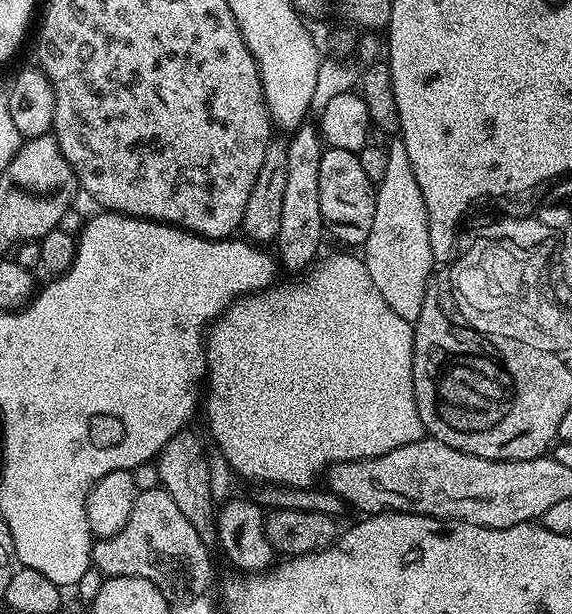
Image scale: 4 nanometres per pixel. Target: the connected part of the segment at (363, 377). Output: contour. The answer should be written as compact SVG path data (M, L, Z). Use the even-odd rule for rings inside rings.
M345 253L349 255L333 255L326 263L318 262L312 268L313 276L306 283L301 283L298 287L281 287L276 289L266 289L258 291L252 295L246 295L237 300L232 307L225 310L225 314L220 315L218 319L213 320L207 331L207 346L205 348L205 362L207 364L207 403L209 399L209 431L213 434L216 450L221 452L221 456L229 462L234 476L245 479L254 479L257 485L280 485L283 487L311 487L318 481L317 474L324 472L326 468L334 463L346 463L347 461L355 461L356 459L370 459L371 457L379 457L383 453L391 453L391 449L399 449L403 445L411 445L412 443L420 444L422 442L421 435L426 434L423 421L419 417L419 409L415 401L415 393L413 392L413 324L408 323L403 317L399 317L399 313L395 313L395 309L391 309L391 305L387 305L387 301L383 301L383 293L379 293L379 289L375 289L375 281L371 281L371 273L365 268L364 258L355 256L353 253Z

